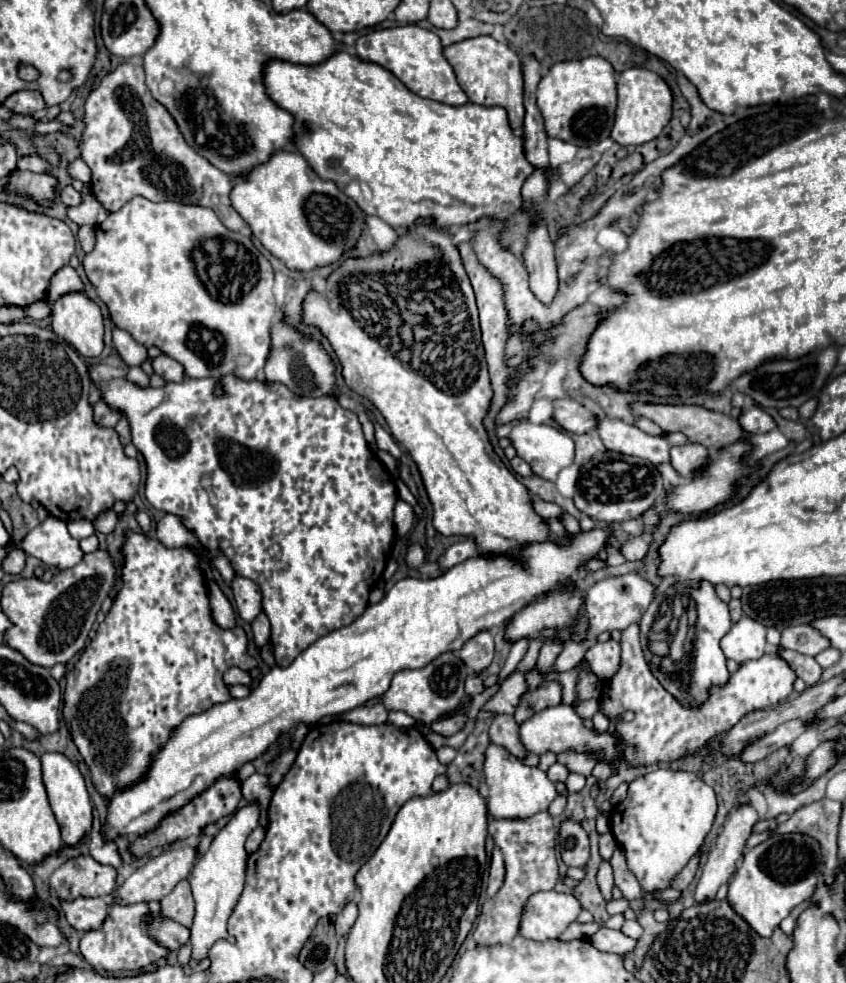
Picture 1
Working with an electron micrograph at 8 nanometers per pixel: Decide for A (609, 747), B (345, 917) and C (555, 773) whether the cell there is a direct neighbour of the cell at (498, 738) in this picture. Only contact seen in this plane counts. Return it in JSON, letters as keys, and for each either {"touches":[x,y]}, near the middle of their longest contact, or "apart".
{"A":{"touches":[521,740]},"B":"apart","C":"apart"}

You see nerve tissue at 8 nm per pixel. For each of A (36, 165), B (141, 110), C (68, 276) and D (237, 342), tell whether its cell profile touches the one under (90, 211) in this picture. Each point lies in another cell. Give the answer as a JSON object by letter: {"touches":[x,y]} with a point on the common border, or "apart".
{"A":"apart","B":{"touches":[99,202]},"C":"apart","D":{"touches":[103,220]}}

